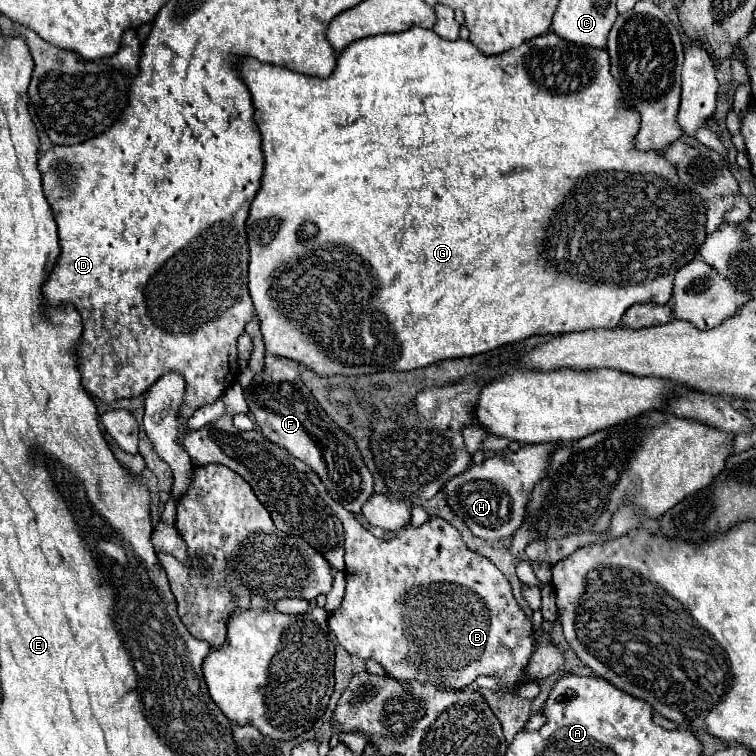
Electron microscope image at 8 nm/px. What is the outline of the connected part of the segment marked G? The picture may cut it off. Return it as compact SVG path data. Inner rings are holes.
M414 26L414 28L398 32L398 34L378 34L378 36L362 38L362 40L350 44L340 54L338 66L336 66L334 74L328 78L298 74L292 70L284 70L282 66L262 64L254 58L240 58L236 64L236 70L240 72L240 78L244 80L244 84L248 86L248 90L252 94L254 122L258 124L258 130L262 136L262 154L264 154L262 186L250 206L250 216L246 220L246 234L248 234L248 248L250 248L248 288L250 288L250 298L254 302L256 316L260 318L262 342L266 346L266 354L296 360L320 376L336 376L336 374L362 376L362 374L374 374L374 372L382 372L382 370L408 372L408 370L416 370L416 368L426 368L430 364L436 364L436 362L442 362L448 358L466 358L466 356L490 352L504 344L514 344L514 342L526 340L530 336L616 328L620 324L622 314L634 304L648 304L648 302L666 304L672 296L674 274L696 256L696 252L700 250L700 246L706 240L706 234L704 234L706 208L700 204L700 198L694 192L688 192L682 188L682 184L676 180L676 170L672 170L672 166L664 158L660 158L658 152L634 152L632 140L636 136L636 130L640 128L640 114L636 110L622 106L620 88L616 88L616 80L612 80L606 50L574 46L574 64L572 64L572 44L568 44L568 42L556 38L556 34L548 32L544 36L526 40L520 48L512 48L498 56L484 56L472 42L464 42L464 40L450 42L450 40L436 36L432 30Z

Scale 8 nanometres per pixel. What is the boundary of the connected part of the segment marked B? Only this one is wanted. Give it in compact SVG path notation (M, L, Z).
M310 476L310 480L324 502L338 514L346 534L346 594L340 608L330 614L328 624L348 654L364 662L378 662L386 674L398 682L432 682L452 690L464 690L478 676L498 678L508 688L520 682L522 670L534 652L536 634L532 622L516 604L508 580L488 558L468 550L458 530L442 518L430 518L418 528L408 524L404 528L406 532L392 540L380 540L372 536L352 512L328 496L318 476Z

